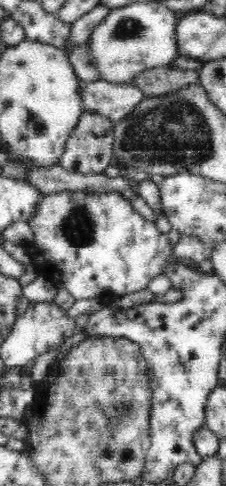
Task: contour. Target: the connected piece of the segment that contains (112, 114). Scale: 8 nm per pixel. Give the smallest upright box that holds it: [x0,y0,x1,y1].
[79,80,150,123]

